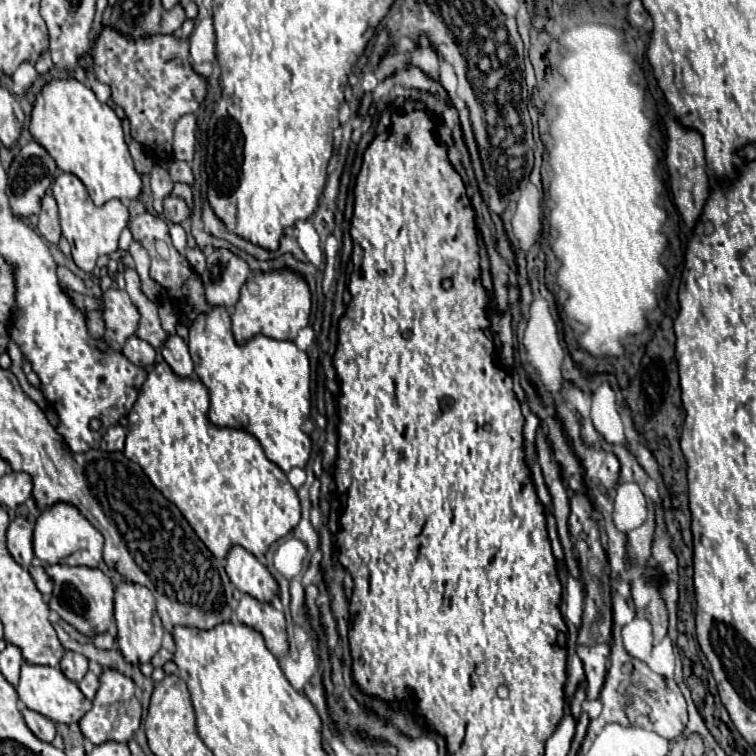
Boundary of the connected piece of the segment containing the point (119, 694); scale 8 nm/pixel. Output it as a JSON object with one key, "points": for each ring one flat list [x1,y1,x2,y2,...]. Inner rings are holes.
{"points":[[103,670,99,680,101,686,97,690,97,696,93,698,93,708,79,720,79,728,83,736,95,746,105,742,125,744,137,732,141,722,141,704,135,696,135,684,117,670]]}

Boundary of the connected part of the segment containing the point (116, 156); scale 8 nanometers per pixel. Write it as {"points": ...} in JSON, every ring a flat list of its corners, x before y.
{"points":[[75,78,49,82,35,100,29,132,53,156,61,172,75,174,85,184,97,206,113,198,121,202,139,200,143,180,133,166,121,120,113,108,97,100,89,86]]}

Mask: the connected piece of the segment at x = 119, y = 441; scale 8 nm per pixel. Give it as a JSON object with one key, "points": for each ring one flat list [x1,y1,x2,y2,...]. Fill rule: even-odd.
{"points":[[113,426,109,428,109,432,105,432,103,440,101,440,101,450,105,452,117,452,117,450,123,450,125,446,125,436,127,436,127,430,123,426]]}

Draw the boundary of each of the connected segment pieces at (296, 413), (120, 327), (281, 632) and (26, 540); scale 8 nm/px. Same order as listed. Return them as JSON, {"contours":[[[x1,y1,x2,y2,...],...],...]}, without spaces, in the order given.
{"contours":[[[211,308,207,316,199,316,189,330,189,352,195,362,195,374,209,390,211,406,209,420,217,426,243,428,259,440,265,456,277,464,285,474,293,468,305,468,311,454,311,440,301,430,303,422,309,418,309,358,289,340,273,340,257,334,249,344,237,346,231,334,231,318,225,308]],[[105,290,105,342,121,350,125,340,137,332,139,312,125,290]],[[243,594,235,614,237,614,237,620,241,624,257,630,265,638,267,648,277,658,283,658,289,654,289,642,287,642,283,612,275,610,271,604,259,602,259,600]],[[15,518,11,520,7,528,7,550,13,556,13,560,27,568,33,562,33,528,25,518]]]}

